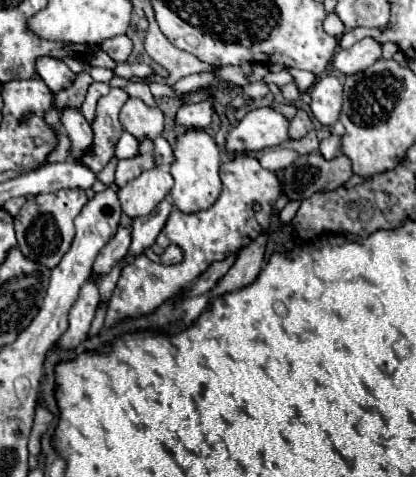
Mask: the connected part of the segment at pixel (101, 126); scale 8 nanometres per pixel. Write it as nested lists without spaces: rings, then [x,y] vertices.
[[[111,89],[109,95],[101,97],[97,103],[95,119],[91,123],[93,129],[93,145],[87,155],[75,159],[75,163],[83,163],[83,167],[91,167],[91,171],[99,173],[115,153],[115,143],[121,135],[119,111],[127,101],[127,93],[123,89]]]

